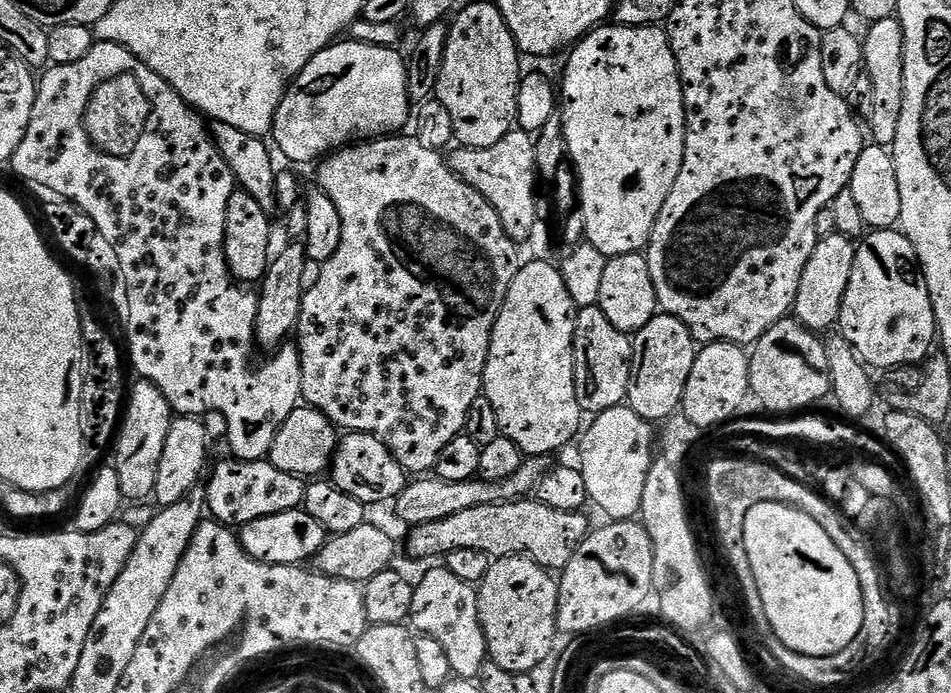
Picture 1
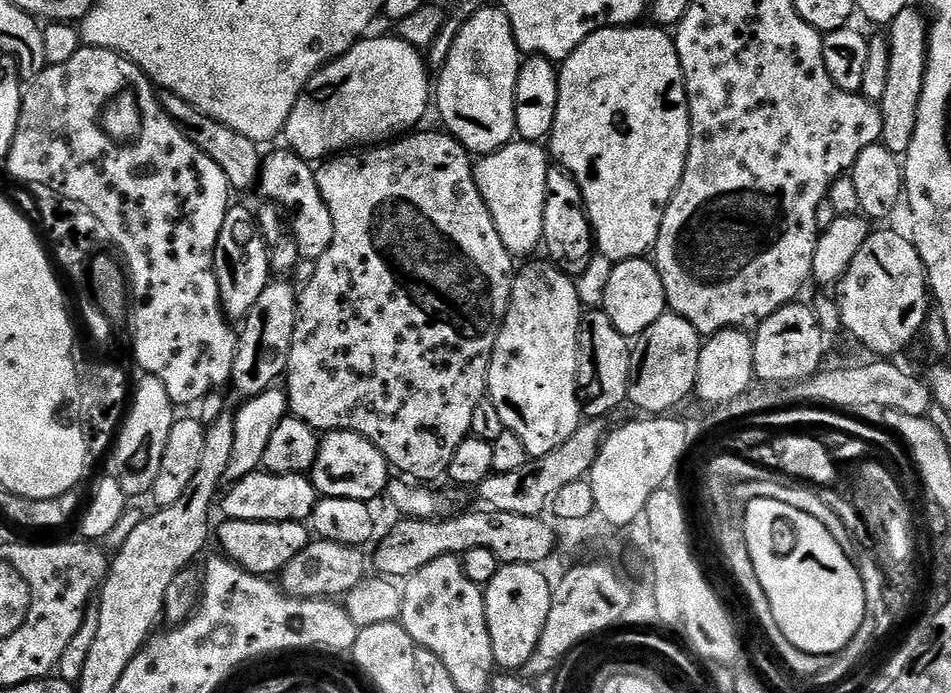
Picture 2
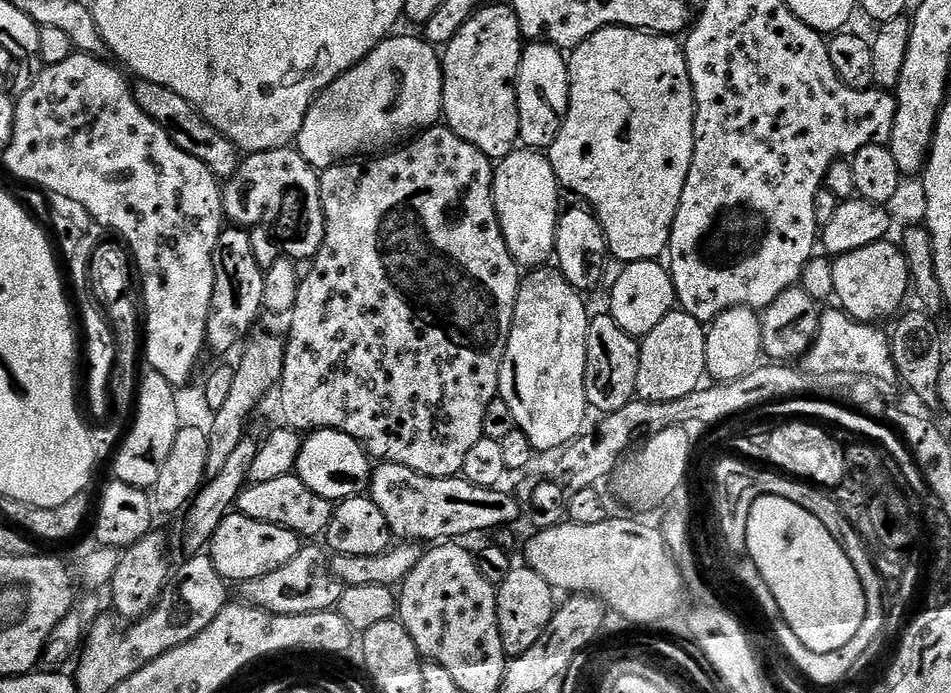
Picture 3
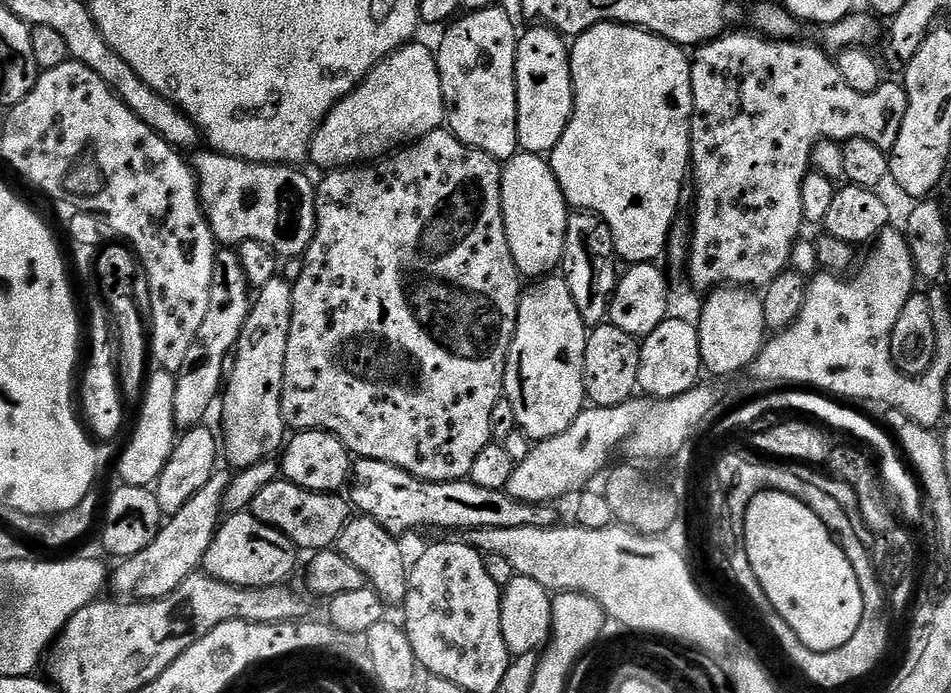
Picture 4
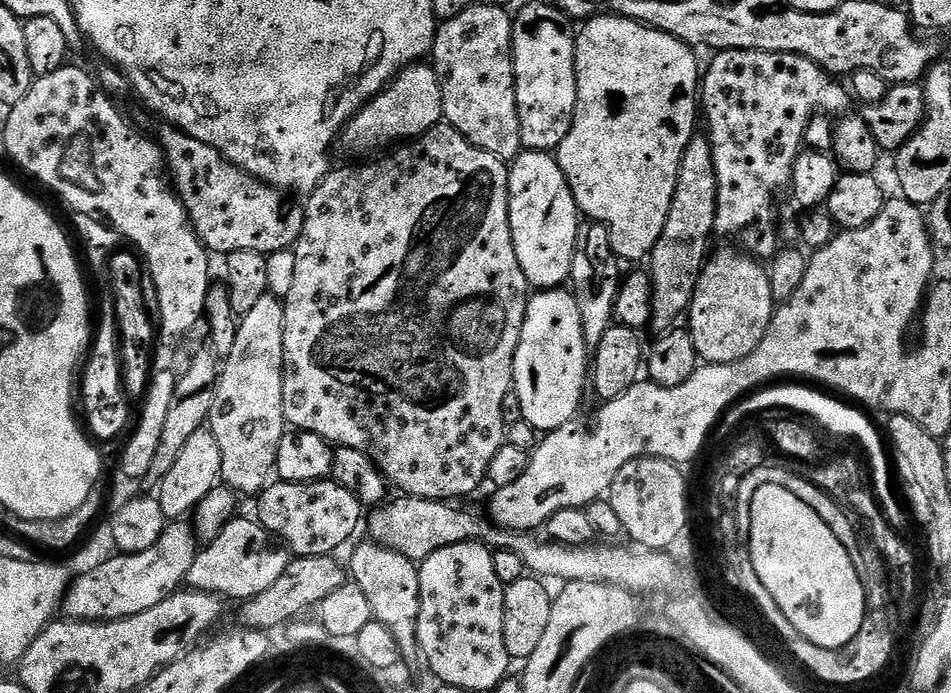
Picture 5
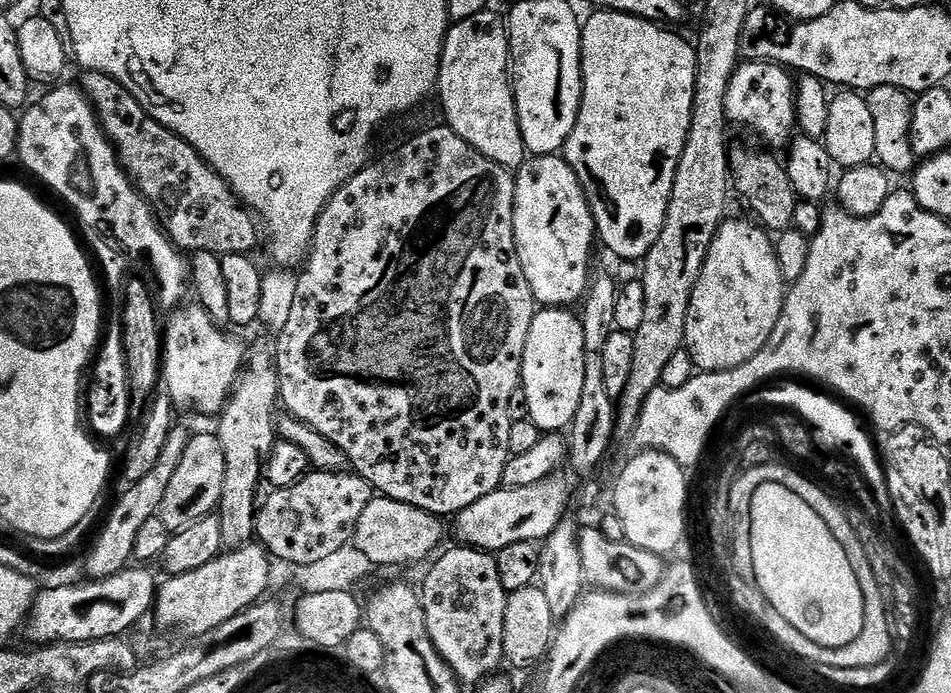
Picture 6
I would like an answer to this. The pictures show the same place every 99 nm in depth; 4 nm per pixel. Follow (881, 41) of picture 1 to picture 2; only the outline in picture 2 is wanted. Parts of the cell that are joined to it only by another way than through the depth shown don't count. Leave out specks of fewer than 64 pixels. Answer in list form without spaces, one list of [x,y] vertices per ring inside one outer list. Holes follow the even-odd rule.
[[[909,6],[894,18],[887,29],[888,37],[888,73],[882,98],[878,102],[882,114],[881,141],[895,156],[903,157],[914,136],[914,126],[918,116],[918,102],[922,98],[924,71],[928,65],[928,29],[929,21],[919,7]]]

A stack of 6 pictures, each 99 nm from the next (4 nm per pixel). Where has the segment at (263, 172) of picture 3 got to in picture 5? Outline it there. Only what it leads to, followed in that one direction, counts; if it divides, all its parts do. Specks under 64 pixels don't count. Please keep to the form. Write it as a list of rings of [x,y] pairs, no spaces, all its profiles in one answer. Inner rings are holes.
[[[164,122],[159,125],[160,138],[158,145],[164,153],[164,167],[170,177],[170,183],[176,197],[183,202],[186,214],[192,223],[192,229],[209,253],[229,254],[234,251],[256,251],[258,254],[272,258],[275,252],[284,252],[295,245],[298,236],[288,229],[288,220],[284,217],[284,200],[281,189],[264,184],[248,172],[242,171],[236,164],[230,163],[223,154],[214,150],[214,146],[206,146],[206,142],[198,142],[198,138],[190,138],[190,134],[181,128],[173,128]]]

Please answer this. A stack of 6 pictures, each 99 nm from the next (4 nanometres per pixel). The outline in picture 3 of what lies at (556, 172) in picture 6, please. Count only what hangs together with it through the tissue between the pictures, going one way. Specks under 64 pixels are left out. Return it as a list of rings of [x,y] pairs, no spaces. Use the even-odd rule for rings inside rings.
[[[517,150],[495,165],[492,201],[506,246],[521,269],[535,270],[553,259],[556,221],[562,213],[560,192],[562,185],[543,151]]]

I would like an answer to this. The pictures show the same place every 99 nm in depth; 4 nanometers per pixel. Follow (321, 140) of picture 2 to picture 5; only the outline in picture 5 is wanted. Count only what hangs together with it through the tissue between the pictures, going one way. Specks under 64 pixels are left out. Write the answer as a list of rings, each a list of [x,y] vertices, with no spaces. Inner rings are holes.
[[[421,62],[403,69],[384,91],[379,92],[357,116],[353,116],[341,132],[338,144],[344,147],[348,156],[383,153],[401,142],[411,142],[418,136],[424,136],[443,120],[442,90],[438,86],[436,69]]]

